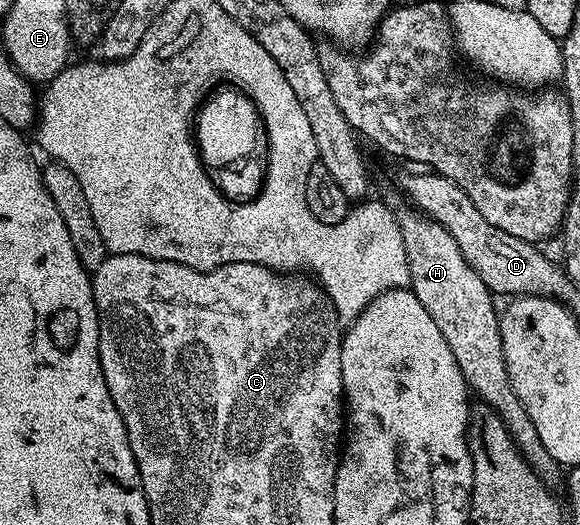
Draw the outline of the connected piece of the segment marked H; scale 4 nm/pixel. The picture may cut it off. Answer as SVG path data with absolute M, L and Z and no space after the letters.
M414 208L406 209L400 209L397 217L401 240L405 240L405 256L409 256L410 290L417 296L417 300L421 300L421 308L425 308L429 316L433 316L433 324L441 328L441 336L445 336L449 352L453 352L453 360L457 360L457 368L461 368L461 376L467 381L468 391L474 397L476 394L479 397L476 399L482 405L501 416L523 458L544 482L554 483L554 478L561 473L561 467L553 460L553 456L549 456L545 444L541 444L537 428L533 428L533 420L529 412L525 412L525 404L521 404L509 380L499 331L501 314L498 309L495 311L496 299L485 280L481 280L481 276L477 276L477 272L469 268L453 236L449 236L449 232L441 228L441 224L437 224L426 214L420 214Z

